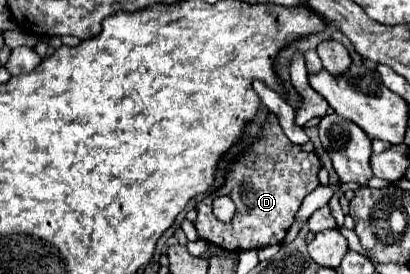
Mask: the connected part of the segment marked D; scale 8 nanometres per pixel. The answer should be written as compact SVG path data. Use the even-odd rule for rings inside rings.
M270 112L262 124L262 136L254 140L244 154L234 158L224 176L224 184L196 204L198 218L194 226L198 238L230 252L282 244L286 232L296 220L296 212L304 196L318 186L318 170L318 156L304 152L298 144L292 144L282 132L276 114ZM228 194L236 204L236 212L234 218L224 224L212 214L212 198Z

